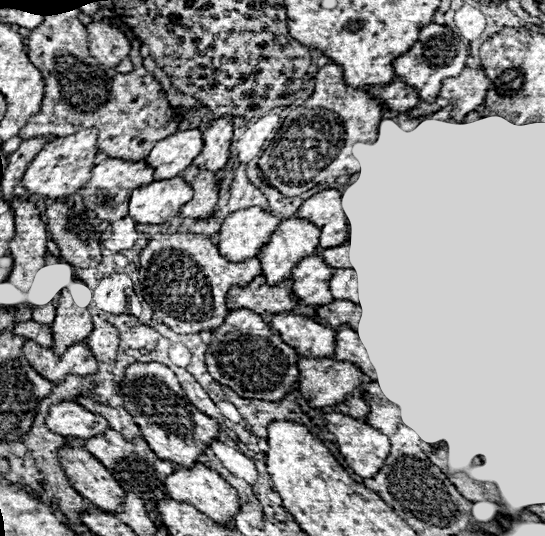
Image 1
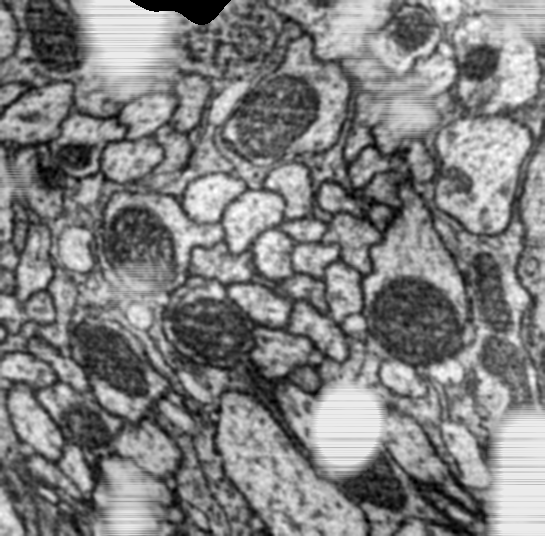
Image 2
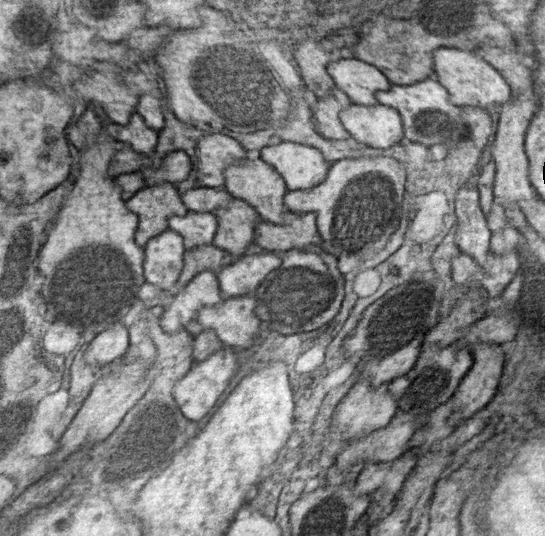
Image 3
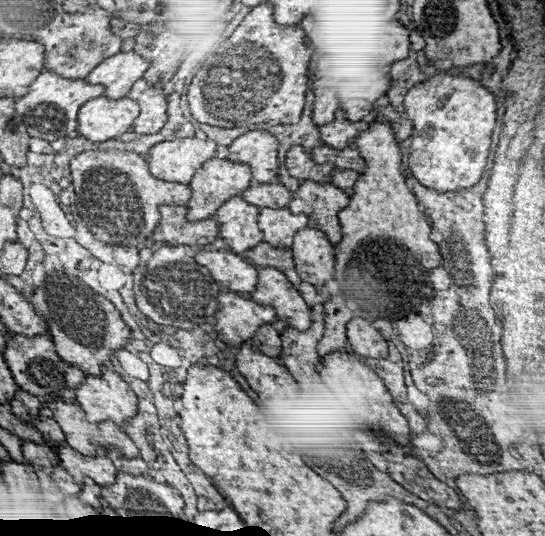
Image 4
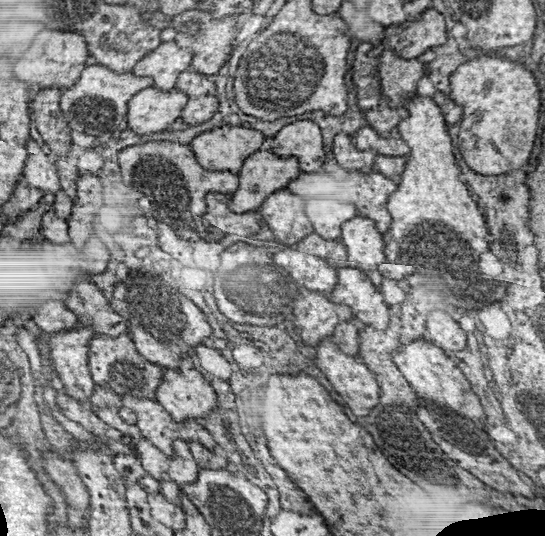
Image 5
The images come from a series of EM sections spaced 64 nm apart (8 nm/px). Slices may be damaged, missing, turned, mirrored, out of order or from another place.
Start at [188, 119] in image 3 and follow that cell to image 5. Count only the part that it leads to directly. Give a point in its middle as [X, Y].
[298, 65]

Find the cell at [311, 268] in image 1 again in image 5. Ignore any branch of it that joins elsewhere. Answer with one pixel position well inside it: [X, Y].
[284, 214]

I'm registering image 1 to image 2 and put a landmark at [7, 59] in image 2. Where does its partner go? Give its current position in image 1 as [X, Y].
[30, 109]

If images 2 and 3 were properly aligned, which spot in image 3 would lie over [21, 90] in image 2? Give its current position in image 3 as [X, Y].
[484, 56]

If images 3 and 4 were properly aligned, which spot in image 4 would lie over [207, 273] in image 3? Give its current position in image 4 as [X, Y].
[269, 269]

